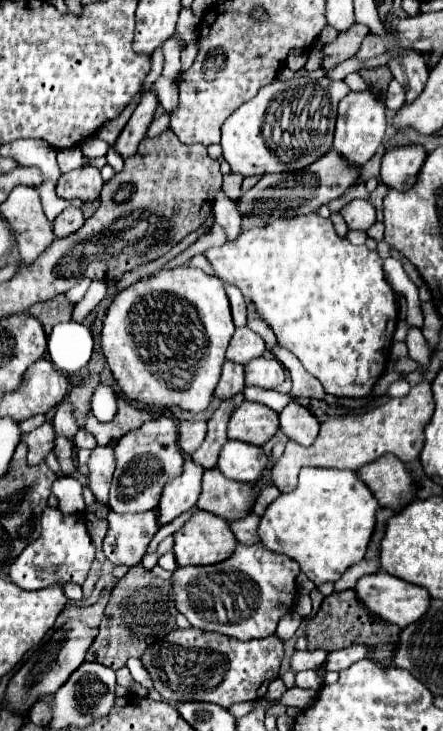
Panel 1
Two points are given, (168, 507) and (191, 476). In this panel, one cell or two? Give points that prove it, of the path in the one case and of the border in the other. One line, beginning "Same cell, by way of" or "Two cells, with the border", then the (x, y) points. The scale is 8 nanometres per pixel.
Same cell, by way of (170, 507)

